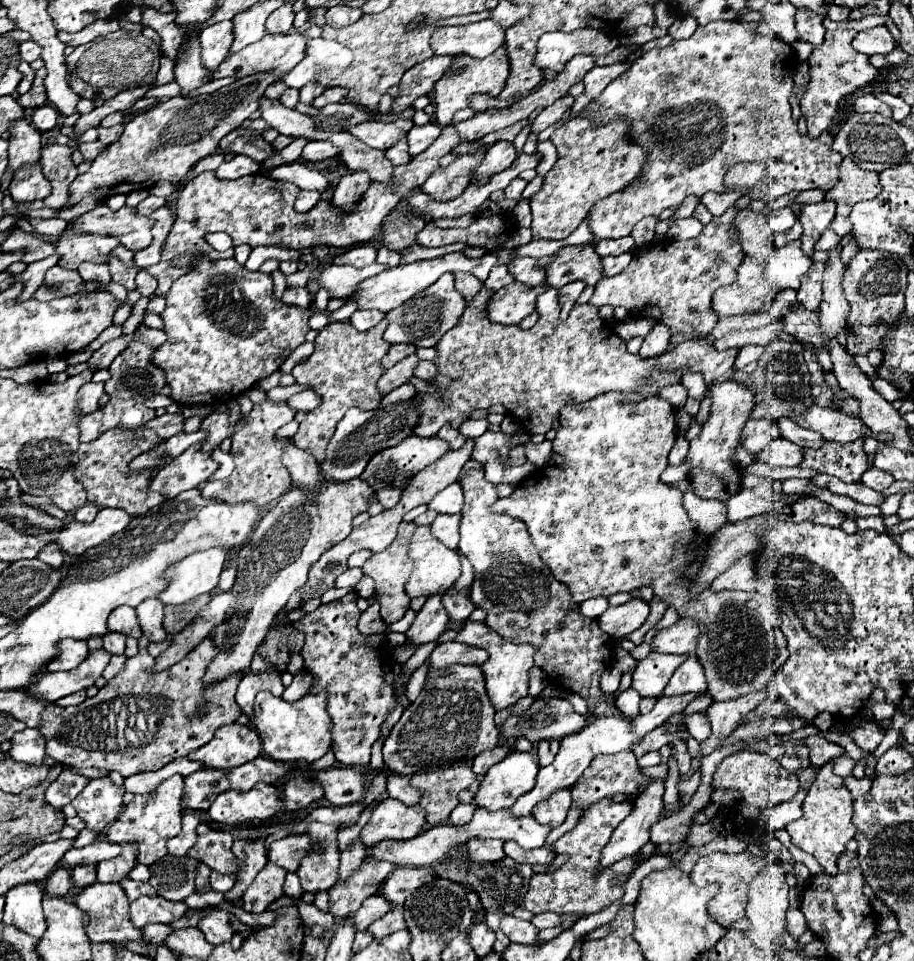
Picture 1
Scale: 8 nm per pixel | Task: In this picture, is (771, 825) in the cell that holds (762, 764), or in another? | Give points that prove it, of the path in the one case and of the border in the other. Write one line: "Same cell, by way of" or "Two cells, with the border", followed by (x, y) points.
Two cells, with the border (761, 812), (790, 801), (798, 794), (800, 787)

